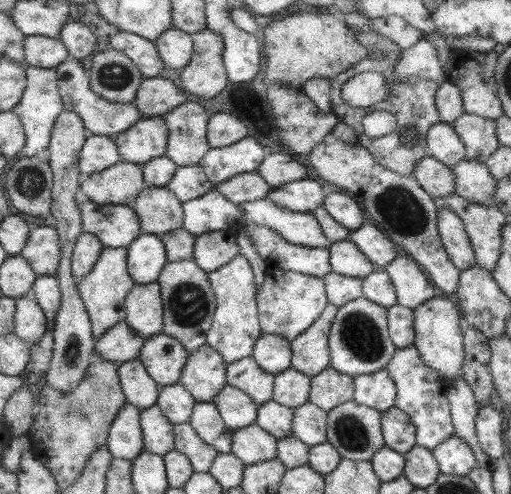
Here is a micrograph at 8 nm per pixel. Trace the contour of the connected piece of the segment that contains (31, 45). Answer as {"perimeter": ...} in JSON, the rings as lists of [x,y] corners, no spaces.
{"perimeter":[[[31,35],[26,37],[27,65],[56,68],[71,58],[70,51],[61,39]]]}

